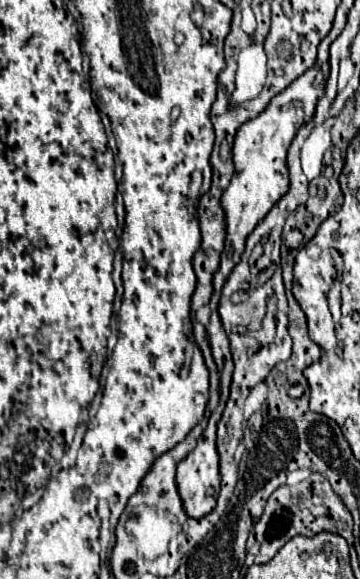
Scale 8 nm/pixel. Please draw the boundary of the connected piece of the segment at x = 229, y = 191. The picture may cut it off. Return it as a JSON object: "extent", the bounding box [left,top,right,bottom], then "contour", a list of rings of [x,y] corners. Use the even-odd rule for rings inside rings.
{"extent":[212,48,326,298],"contour":[[[320,48],[320,60],[316,66],[306,70],[302,76],[298,76],[286,90],[276,94],[266,110],[256,116],[254,120],[248,120],[240,126],[234,138],[234,176],[230,180],[230,186],[222,194],[222,208],[226,216],[226,246],[220,256],[220,266],[214,272],[212,284],[214,292],[212,298],[220,298],[224,280],[232,272],[232,268],[238,264],[246,236],[264,220],[264,216],[270,212],[270,208],[288,192],[288,168],[286,168],[286,152],[290,148],[292,138],[296,136],[298,128],[306,124],[316,108],[318,98],[324,94],[324,68],[320,66],[326,62],[326,50]],[[296,104],[296,106],[294,106]]]}

